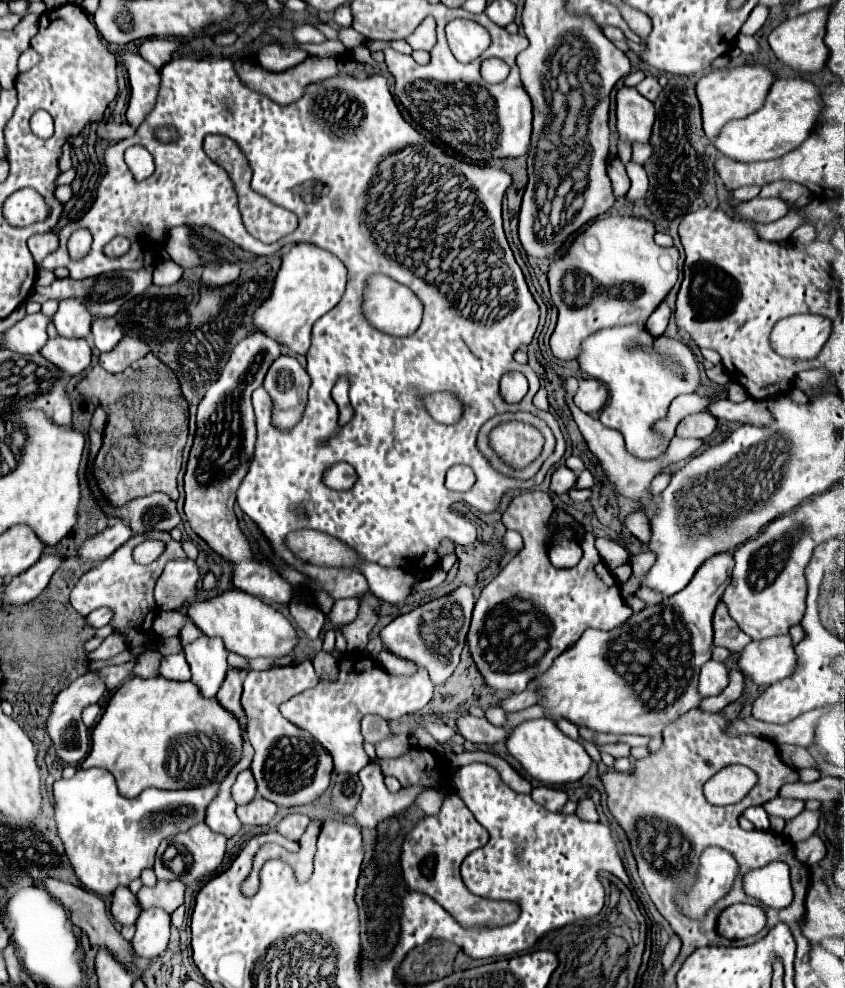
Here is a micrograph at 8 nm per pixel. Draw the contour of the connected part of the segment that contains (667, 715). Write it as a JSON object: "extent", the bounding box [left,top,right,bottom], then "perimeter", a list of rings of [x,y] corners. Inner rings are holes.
{"extent":[531,554,733,736],"perimeter":[[[719,554],[709,558],[693,576],[693,580],[675,596],[663,598],[659,604],[645,606],[641,612],[635,612],[623,626],[613,628],[609,632],[603,630],[587,630],[583,636],[565,650],[559,658],[555,658],[553,666],[543,674],[535,676],[531,684],[535,684],[539,692],[539,706],[545,710],[547,718],[555,724],[559,718],[573,722],[575,726],[585,726],[593,732],[609,732],[609,734],[639,734],[639,736],[657,736],[663,732],[665,724],[679,718],[681,714],[697,708],[701,698],[697,692],[697,680],[701,666],[711,658],[713,644],[713,626],[711,618],[721,602],[725,588],[731,582],[733,570],[733,554]],[[627,664],[641,664],[641,698],[635,694],[633,686],[625,680]]]}

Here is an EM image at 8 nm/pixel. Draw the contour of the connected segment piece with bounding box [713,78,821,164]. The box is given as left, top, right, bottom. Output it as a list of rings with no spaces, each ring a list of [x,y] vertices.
[[[787,78],[787,80],[775,80],[763,108],[759,112],[741,118],[731,120],[719,136],[715,138],[715,148],[737,160],[737,162],[759,162],[759,160],[773,160],[779,158],[791,150],[795,150],[813,130],[819,112],[821,112],[821,94],[819,88],[815,88],[811,82],[799,80],[799,78]]]

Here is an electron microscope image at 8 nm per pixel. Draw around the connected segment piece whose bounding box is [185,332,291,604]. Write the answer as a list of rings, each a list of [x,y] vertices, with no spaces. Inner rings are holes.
[[[253,332],[241,340],[223,368],[219,380],[207,390],[197,406],[197,432],[189,452],[187,472],[185,472],[185,516],[191,530],[201,536],[219,556],[233,562],[233,584],[235,588],[267,598],[277,604],[287,604],[291,600],[291,584],[285,582],[271,566],[257,562],[251,556],[249,542],[237,526],[233,514],[235,492],[247,474],[251,456],[255,452],[255,416],[251,406],[251,392],[263,384],[269,364],[281,354],[281,346],[261,332]],[[221,480],[221,482],[207,482]]]

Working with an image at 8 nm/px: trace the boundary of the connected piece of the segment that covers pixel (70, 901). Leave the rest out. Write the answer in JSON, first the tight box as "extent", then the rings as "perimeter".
{"extent":[43,880,133,970],"perimeter":[[[43,880],[43,886],[47,888],[47,892],[57,898],[71,914],[71,922],[75,926],[79,926],[87,936],[89,936],[89,942],[97,948],[105,948],[105,950],[111,950],[111,956],[115,956],[117,960],[121,960],[121,964],[131,970],[133,966],[133,950],[131,950],[131,944],[123,940],[123,936],[115,930],[115,926],[111,924],[111,920],[107,918],[107,910],[105,910],[105,904],[99,896],[79,888],[79,886],[73,886],[73,884],[67,884],[67,882],[61,882],[61,880]]]}

